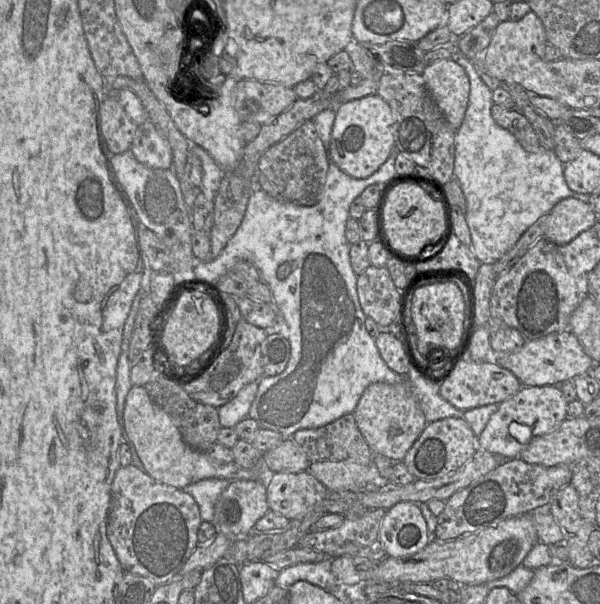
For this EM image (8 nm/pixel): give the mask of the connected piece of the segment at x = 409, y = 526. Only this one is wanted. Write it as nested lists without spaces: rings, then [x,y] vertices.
[[[404,501],[386,510],[378,539],[387,557],[404,557],[421,551],[432,536],[419,505]]]

